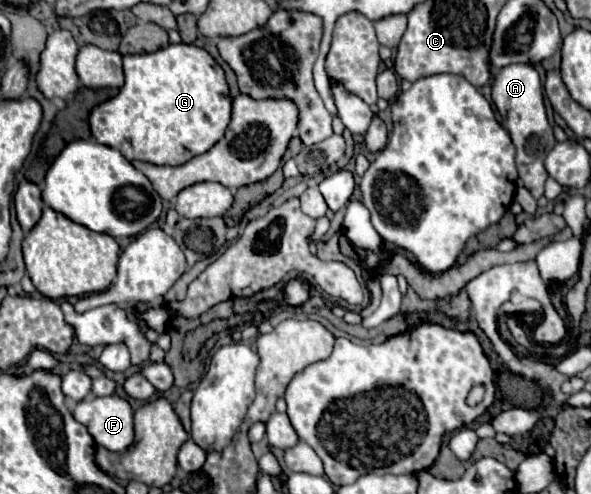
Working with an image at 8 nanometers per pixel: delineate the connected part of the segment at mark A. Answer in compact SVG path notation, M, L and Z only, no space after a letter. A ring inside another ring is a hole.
M530 64L504 66L494 76L492 102L496 104L496 108L502 116L502 126L510 132L512 142L516 146L516 166L518 166L518 174L524 182L524 188L538 200L540 196L544 196L544 182L548 178L544 160L546 160L548 152L554 148L556 140L552 134L552 126L546 118L542 82L540 82L540 76L534 70L534 66L530 66Z

